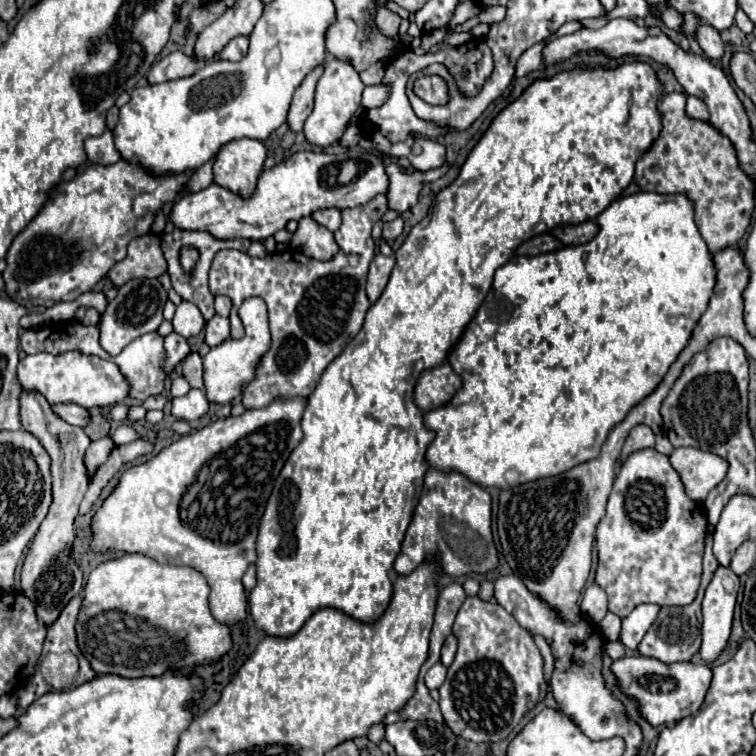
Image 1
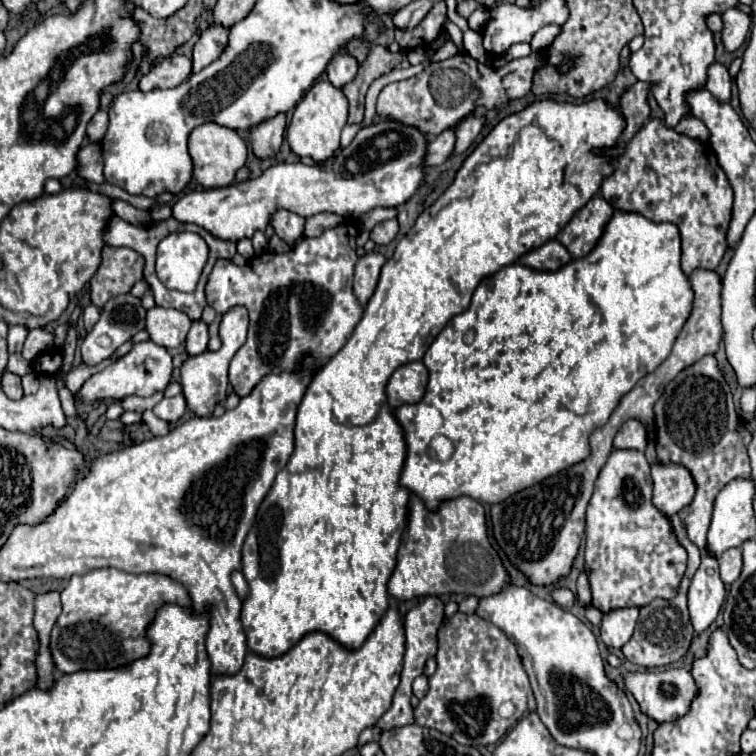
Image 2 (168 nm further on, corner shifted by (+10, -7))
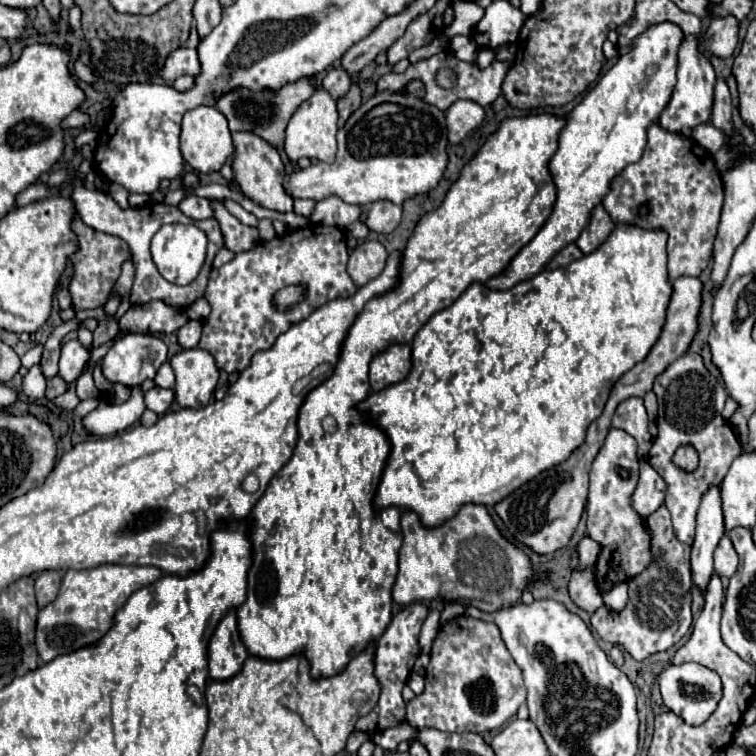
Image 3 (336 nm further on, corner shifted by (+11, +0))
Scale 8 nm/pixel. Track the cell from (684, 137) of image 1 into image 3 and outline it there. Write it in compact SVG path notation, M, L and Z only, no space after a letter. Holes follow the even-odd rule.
M653 123L649 129L647 129L647 147L643 151L643 157L641 161L637 163L631 163L627 165L621 175L617 175L611 183L611 191L607 193L607 197L603 199L603 207L605 211L611 215L613 223L617 225L633 225L633 227L641 227L641 229L663 229L669 239L667 239L667 275L669 275L669 281L675 281L677 277L697 277L709 263L711 259L711 253L713 253L713 241L715 241L715 235L717 235L717 225L719 225L719 213L721 213L721 207L723 207L723 181L721 181L721 173L717 171L715 167L715 161L713 161L713 155L709 151L705 151L697 141L693 139L687 139L683 135L677 135L677 133L669 133L665 129L661 129L657 123ZM623 183L629 183L633 187L633 195L631 197L623 197L621 195L621 187Z

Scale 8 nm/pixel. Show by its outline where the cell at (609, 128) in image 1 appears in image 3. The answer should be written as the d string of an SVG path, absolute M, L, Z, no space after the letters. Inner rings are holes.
M541 113L541 115L529 115L529 117L515 117L515 119L505 119L499 129L487 139L487 143L481 147L481 151L471 159L471 163L467 163L459 175L459 179L453 183L453 187L449 189L443 205L439 209L435 209L433 213L427 213L421 217L421 221L417 223L411 239L407 241L407 247L403 251L403 261L401 261L401 279L397 283L397 287L385 295L379 295L375 299L371 299L365 309L359 313L359 317L355 319L355 323L351 325L349 329L349 335L343 343L343 351L341 351L341 357L339 357L339 363L333 371L333 375L321 383L319 387L315 387L301 411L299 411L299 441L297 441L297 447L293 451L293 457L289 459L287 465L283 465L277 475L269 481L263 497L257 501L257 505L253 507L251 511L251 541L253 541L253 567L249 569L249 587L247 587L247 599L241 607L237 607L235 615L237 615L237 625L239 625L239 635L241 635L241 641L245 643L245 649L253 655L253 657L261 657L261 659L267 659L267 661L281 661L281 659L287 659L287 657L293 657L293 655L303 655L307 661L309 661L309 667L311 667L311 675L313 679L323 679L323 677L333 677L337 673L341 673L347 663L351 661L351 653L361 653L367 645L373 645L383 633L385 633L385 627L389 625L391 621L391 609L393 609L393 599L391 599L391 589L393 589L393 583L395 583L395 575L397 575L397 553L399 553L399 547L401 547L401 527L399 527L399 519L401 519L401 511L397 507L387 507L387 509L375 509L373 507L373 493L379 485L379 479L381 479L381 473L383 473L383 467L385 467L385 461L389 457L389 451L391 451L391 445L387 441L387 437L373 425L367 425L363 415L355 409L359 401L363 401L367 395L369 395L369 379L367 379L367 373L369 373L369 363L371 359L387 349L391 343L409 343L415 333L431 319L431 315L435 315L437 311L449 307L455 303L455 299L475 281L481 281L485 283L489 277L501 273L507 263L517 255L517 251L529 243L535 233L543 227L543 223L547 221L551 209L553 209L553 203L555 203L555 185L551 181L551 175L549 175L549 159L555 155L557 151L557 137L559 137L559 131L563 129L565 125L565 119L561 117L553 117L553 115L547 115L547 113Z

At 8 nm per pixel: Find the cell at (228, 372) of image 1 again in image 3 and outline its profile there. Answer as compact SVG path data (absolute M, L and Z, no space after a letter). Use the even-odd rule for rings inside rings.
M199 347L179 351L171 361L177 383L173 387L175 401L179 407L205 407L215 391L219 369L213 355Z

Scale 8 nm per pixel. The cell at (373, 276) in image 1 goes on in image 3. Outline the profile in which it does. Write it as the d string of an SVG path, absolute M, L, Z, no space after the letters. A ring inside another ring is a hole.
M365 241L353 249L347 263L347 273L357 287L375 279L387 261L387 251L379 241Z

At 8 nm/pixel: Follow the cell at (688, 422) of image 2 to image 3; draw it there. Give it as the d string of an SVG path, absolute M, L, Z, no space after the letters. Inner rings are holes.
M685 353L681 359L673 361L661 375L657 375L653 391L659 399L659 435L655 437L649 451L649 465L665 479L665 507L671 513L677 539L691 545L695 535L695 513L701 495L711 485L719 485L723 481L733 459L739 457L745 449L739 445L731 425L721 417L723 405L727 401L723 383L705 369L703 359L697 353ZM687 443L691 443L699 453L699 467L693 473L685 473L673 465L675 449Z

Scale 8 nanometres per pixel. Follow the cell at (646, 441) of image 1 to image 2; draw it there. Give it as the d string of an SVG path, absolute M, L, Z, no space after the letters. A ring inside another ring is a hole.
M628 420L618 430L618 434L614 438L614 448L616 450L632 448L632 450L644 452L644 448L646 448L646 430L644 430L644 426L638 420Z

